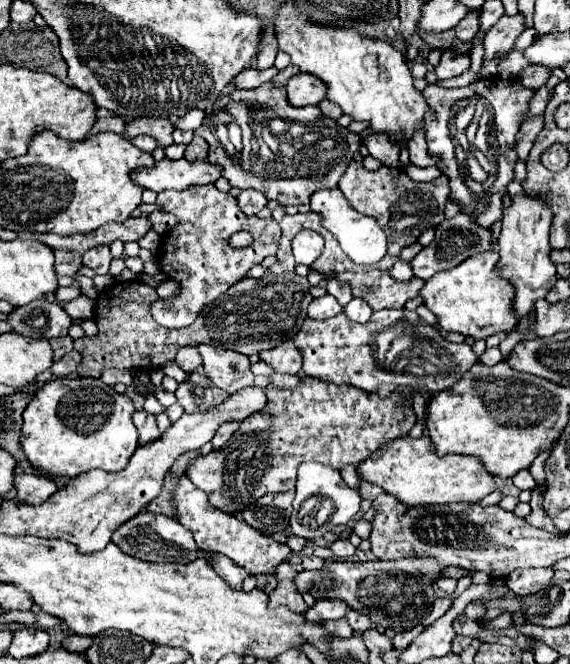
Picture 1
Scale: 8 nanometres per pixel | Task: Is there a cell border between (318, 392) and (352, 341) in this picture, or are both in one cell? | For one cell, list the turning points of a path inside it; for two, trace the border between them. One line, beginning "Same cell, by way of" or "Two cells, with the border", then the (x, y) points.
Two cells, with the border (306, 376), (319, 379), (321, 382), (359, 387), (364, 391), (377, 393), (381, 396), (400, 392), (403, 396), (410, 399)

